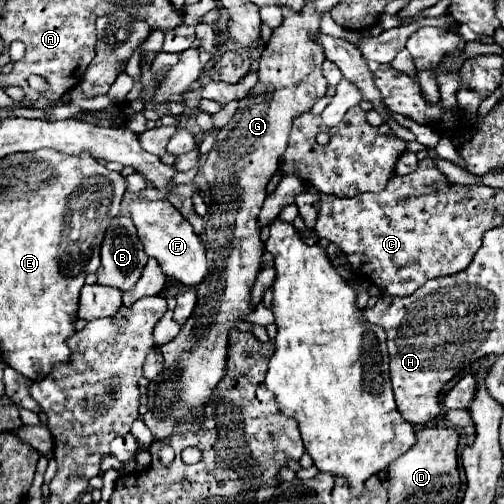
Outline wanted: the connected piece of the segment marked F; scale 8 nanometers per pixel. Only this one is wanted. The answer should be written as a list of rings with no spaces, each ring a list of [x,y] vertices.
[[[168,199],[136,201],[130,207],[130,217],[138,229],[138,237],[144,245],[144,251],[148,253],[148,257],[160,263],[166,277],[172,277],[190,289],[200,285],[200,281],[208,277],[210,267],[202,239],[194,233],[192,225],[180,215],[180,211]]]

